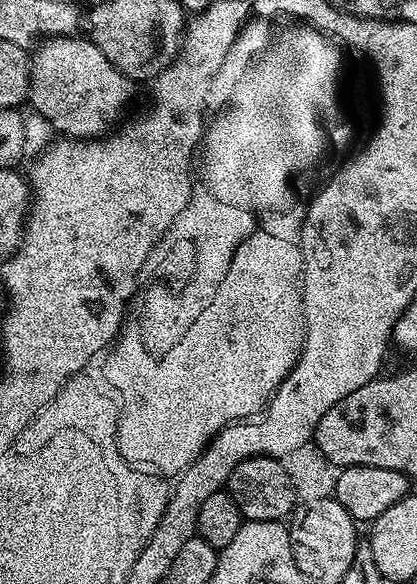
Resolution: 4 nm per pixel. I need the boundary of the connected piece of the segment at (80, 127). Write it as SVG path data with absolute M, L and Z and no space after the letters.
M90 37L48 38L38 50L39 55L34 55L33 58L29 106L32 106L53 129L60 130L60 135L68 138L94 140L112 133L120 125L118 122L123 114L123 106L129 105L131 97L135 94L136 83L124 76L116 66L109 64L105 52L101 52L101 48L92 44Z

